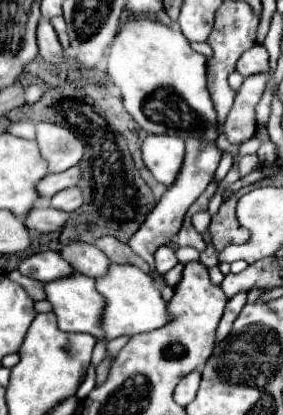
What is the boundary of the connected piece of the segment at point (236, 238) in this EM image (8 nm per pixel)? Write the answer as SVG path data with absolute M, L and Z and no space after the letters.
M243 191L235 193L227 201L223 201L223 205L219 207L219 213L213 215L213 219L211 219L209 233L211 233L211 239L213 239L217 251L221 251L229 243L249 241L249 231L245 227L241 227L235 217L235 203L241 195L243 195Z

